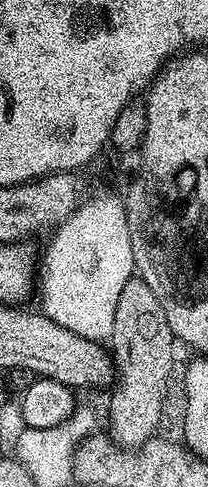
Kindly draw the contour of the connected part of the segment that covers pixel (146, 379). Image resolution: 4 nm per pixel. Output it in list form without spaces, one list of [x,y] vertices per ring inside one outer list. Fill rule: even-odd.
[[[137,276],[124,284],[120,301],[116,304],[116,321],[108,340],[116,371],[116,385],[109,391],[108,432],[115,442],[127,449],[140,448],[156,433],[162,420],[170,377],[174,374],[174,346],[176,339],[160,300]]]

